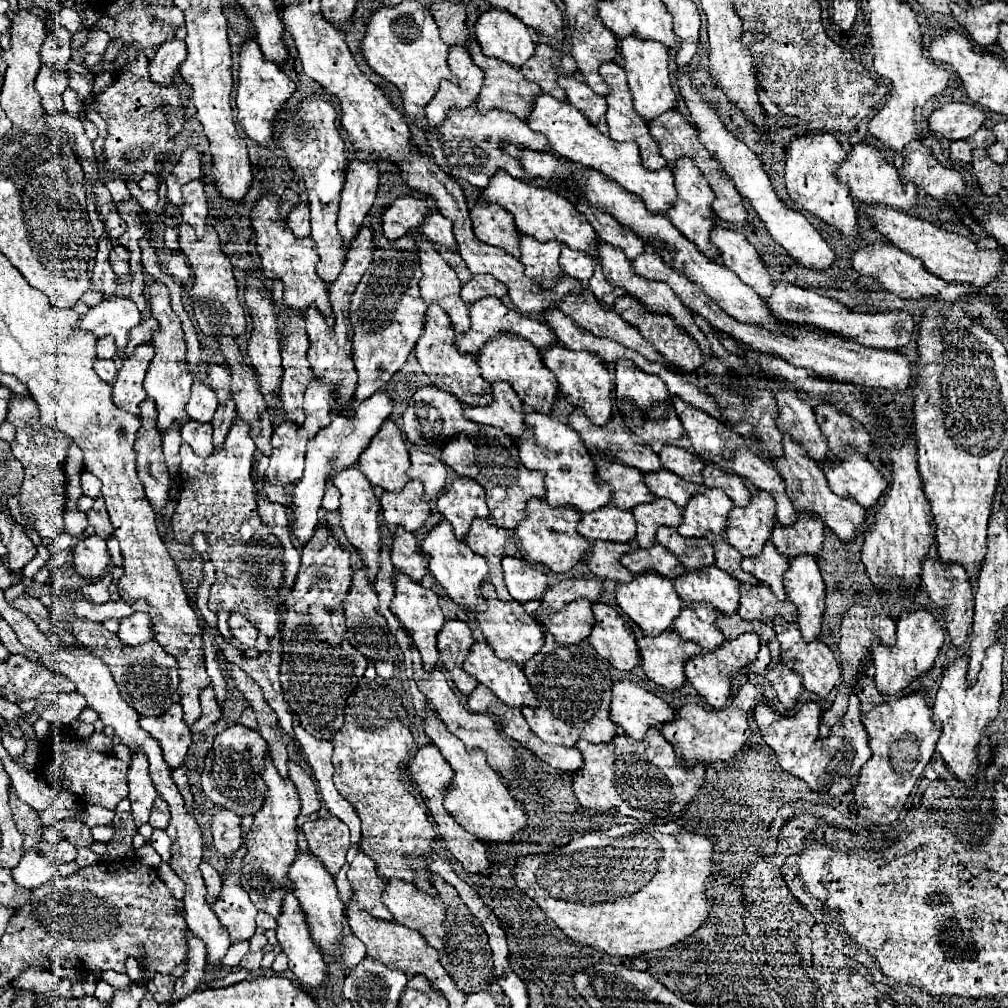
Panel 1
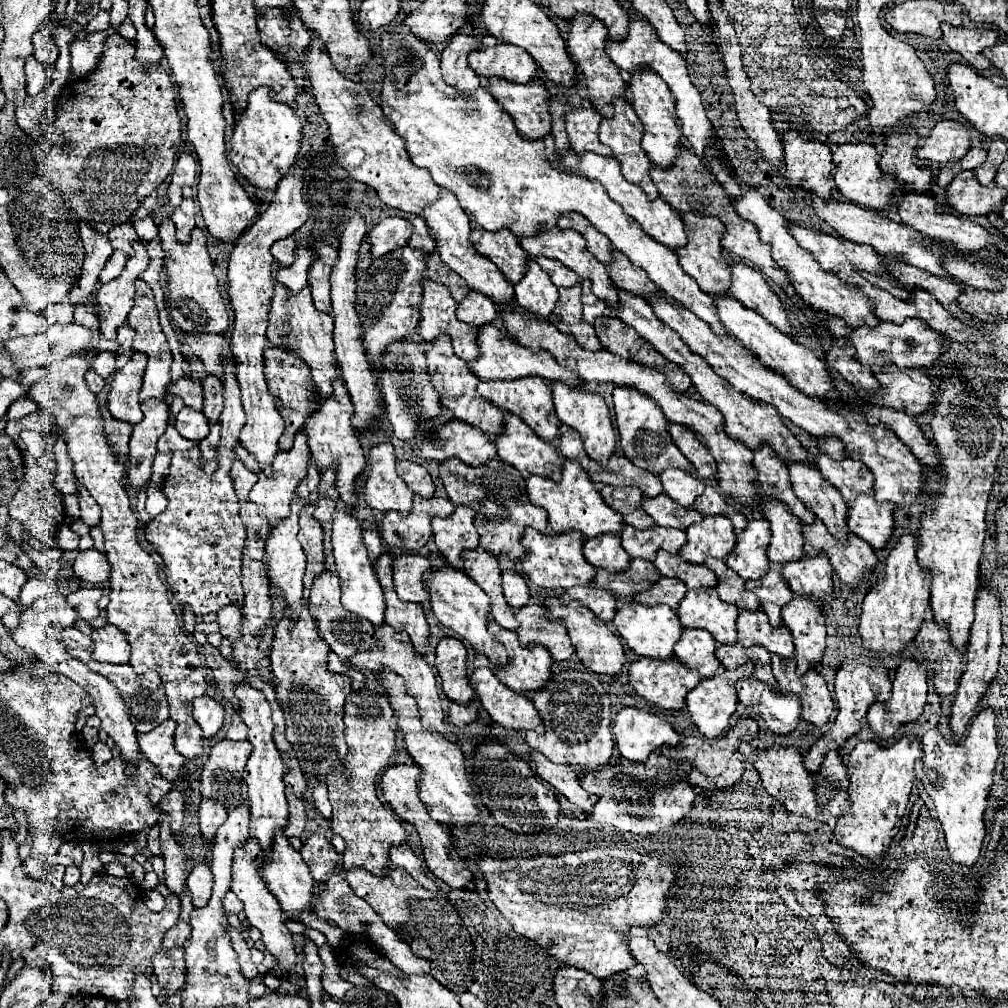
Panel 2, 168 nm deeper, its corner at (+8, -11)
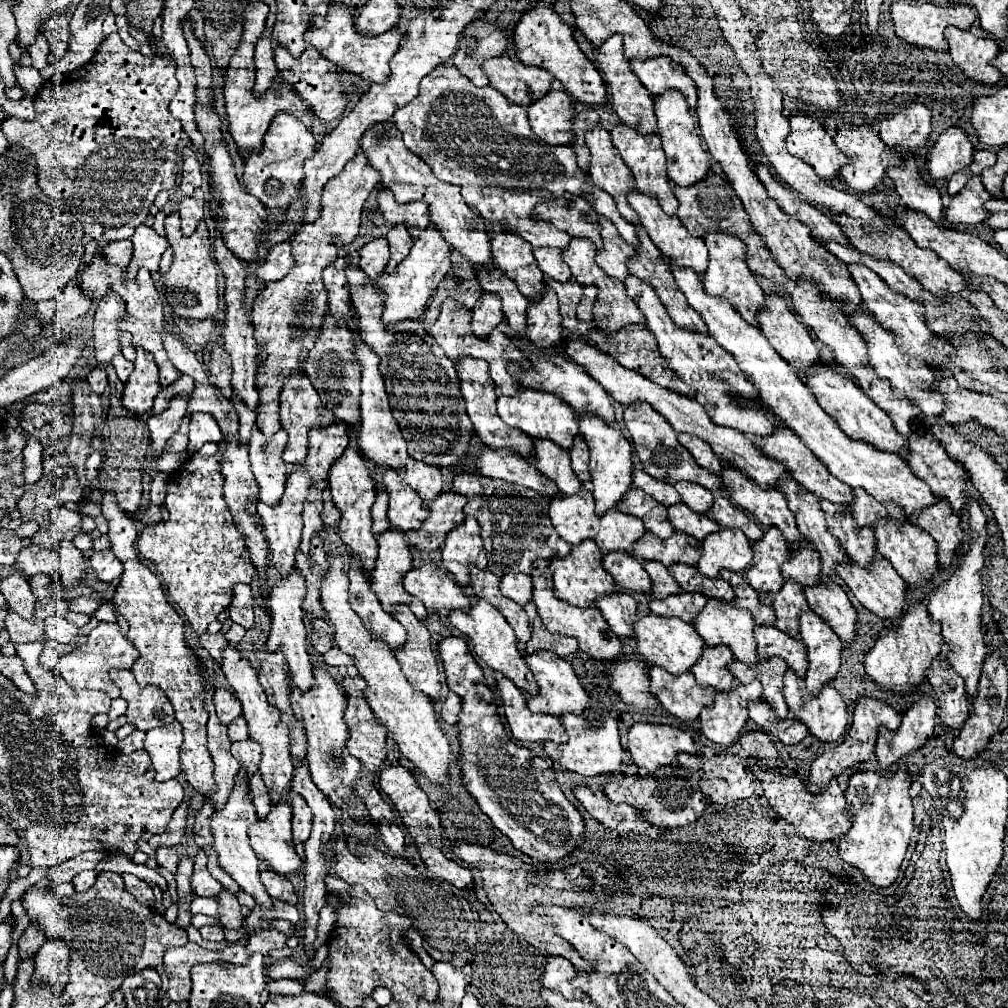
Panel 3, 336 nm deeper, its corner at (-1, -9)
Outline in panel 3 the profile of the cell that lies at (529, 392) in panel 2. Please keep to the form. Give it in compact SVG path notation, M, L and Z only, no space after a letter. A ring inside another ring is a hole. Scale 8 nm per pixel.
M521 389L513 397L501 395L497 399L497 411L507 425L521 429L533 439L551 439L553 443L557 443L561 449L567 449L567 451L571 449L573 439L579 435L579 423L577 423L575 411L567 403L557 399L557 395L551 395L551 393Z

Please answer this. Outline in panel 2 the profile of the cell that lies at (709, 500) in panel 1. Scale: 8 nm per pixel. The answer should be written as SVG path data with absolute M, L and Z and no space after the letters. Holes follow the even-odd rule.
M724 515L704 517L700 523L686 529L688 541L680 549L680 557L690 563L704 563L706 557L724 559L734 543L734 527Z

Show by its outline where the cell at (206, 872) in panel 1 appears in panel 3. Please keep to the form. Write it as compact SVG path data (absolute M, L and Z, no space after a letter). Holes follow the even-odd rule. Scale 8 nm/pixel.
M199 851L193 859L193 877L191 877L191 887L197 895L201 897L215 897L221 891L221 883L217 879L211 877L211 873L207 871L207 855L203 851Z

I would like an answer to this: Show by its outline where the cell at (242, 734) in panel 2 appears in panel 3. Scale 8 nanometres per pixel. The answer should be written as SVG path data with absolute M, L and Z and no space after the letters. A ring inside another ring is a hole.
M237 717L233 723L229 723L229 727L227 727L227 735L229 735L229 741L231 741L231 743L249 739L249 733L247 733L247 723L245 723L245 719L243 719L243 717Z

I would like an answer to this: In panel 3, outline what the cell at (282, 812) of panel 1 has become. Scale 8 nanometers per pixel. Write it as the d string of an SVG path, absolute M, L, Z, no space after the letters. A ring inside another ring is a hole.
M227 645L223 649L223 667L221 669L223 669L223 675L229 681L231 689L235 691L237 699L243 705L243 717L245 717L247 727L249 727L249 737L261 745L259 769L261 769L265 785L269 787L271 801L279 803L289 793L289 787L291 787L289 783L293 779L293 761L291 761L291 755L289 755L289 731L283 723L279 723L277 709L267 703L267 695L257 681L257 673L249 665L249 661L241 655L239 647Z

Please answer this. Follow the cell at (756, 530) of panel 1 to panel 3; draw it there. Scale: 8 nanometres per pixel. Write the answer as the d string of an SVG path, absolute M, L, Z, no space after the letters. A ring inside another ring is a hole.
M771 527L761 541L753 543L753 561L745 569L743 579L759 593L777 593L785 583L781 577L785 559L789 559L787 541L777 527Z

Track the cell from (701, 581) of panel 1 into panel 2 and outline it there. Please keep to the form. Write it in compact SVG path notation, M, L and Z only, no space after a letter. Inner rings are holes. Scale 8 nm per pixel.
M692 589L676 607L676 615L684 627L706 629L718 643L736 643L736 605L720 601L716 589Z

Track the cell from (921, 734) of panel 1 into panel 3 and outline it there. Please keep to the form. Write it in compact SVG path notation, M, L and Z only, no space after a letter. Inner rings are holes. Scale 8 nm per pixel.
M857 775L849 779L845 799L849 803L851 829L839 839L839 857L861 871L861 875L877 885L889 887L899 873L907 843L913 833L913 805L909 797L909 775Z

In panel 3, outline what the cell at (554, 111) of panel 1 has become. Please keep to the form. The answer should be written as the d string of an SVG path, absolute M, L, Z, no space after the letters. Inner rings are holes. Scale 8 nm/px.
M633 191L633 195L629 195L627 199L629 199L629 205L639 213L643 229L649 233L651 241L659 247L659 251L665 255L665 259L673 259L673 263L677 263L679 267L689 267L689 269L699 271L699 279L701 279L701 275L705 273L707 261L709 261L707 247L705 247L703 239L691 237L689 231L681 225L681 221L679 221L675 215L673 215L673 217L665 215L663 209L659 207L657 199L653 199L653 197L649 197L649 195L643 195L643 193L639 193L639 191Z

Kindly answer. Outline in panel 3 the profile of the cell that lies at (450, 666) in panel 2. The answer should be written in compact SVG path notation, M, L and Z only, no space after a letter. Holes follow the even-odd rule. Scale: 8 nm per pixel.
M447 637L439 643L439 655L447 687L457 693L463 703L457 721L461 745L457 765L463 785L475 797L479 809L517 851L529 855L537 863L559 863L579 845L585 833L581 813L559 789L553 769L531 749L517 747L505 735L495 693L485 685L483 671L471 655L467 641L461 637Z

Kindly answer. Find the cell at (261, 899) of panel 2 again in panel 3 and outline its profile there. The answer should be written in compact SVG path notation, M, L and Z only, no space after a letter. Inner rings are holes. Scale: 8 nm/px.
M239 769L237 779L235 779L235 787L233 787L225 807L215 809L213 815L211 815L211 831L213 831L213 839L215 839L213 847L215 847L217 855L219 855L221 869L225 869L239 883L239 887L243 891L247 891L261 907L269 909L271 907L271 897L269 897L269 893L265 891L265 887L263 887L263 883L259 879L259 859L257 859L255 851L251 849L249 837L247 837L247 827L251 823L257 823L257 813L255 813L251 793L249 793L249 779Z

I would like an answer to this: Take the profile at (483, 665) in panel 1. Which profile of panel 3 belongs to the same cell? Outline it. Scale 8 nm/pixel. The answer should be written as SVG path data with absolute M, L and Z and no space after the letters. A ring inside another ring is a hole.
M501 679L497 683L497 693L503 699L505 717L517 741L541 741L541 743L543 741L553 741L553 743L569 741L561 721L553 715L531 713L525 703L525 693L517 689L509 679Z

